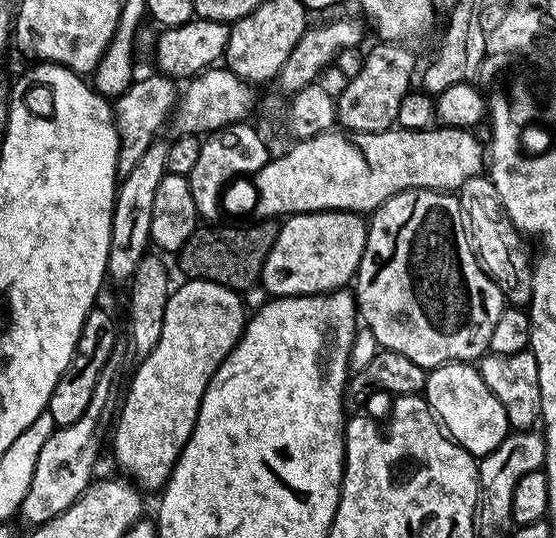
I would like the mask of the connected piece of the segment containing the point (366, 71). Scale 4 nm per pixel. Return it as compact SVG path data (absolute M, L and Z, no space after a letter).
M381 42L370 54L364 55L361 71L346 81L343 92L335 98L337 120L346 131L378 133L390 129L396 123L399 103L403 96L409 94L415 82L413 54L409 49L405 44Z

